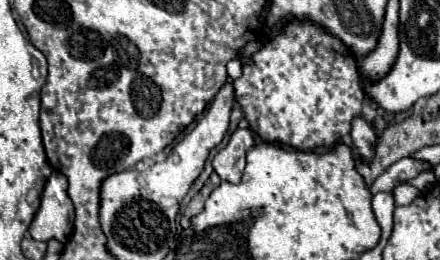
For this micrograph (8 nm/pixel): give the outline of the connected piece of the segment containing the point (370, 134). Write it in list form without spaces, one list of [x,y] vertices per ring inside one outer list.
[[[356,118],[352,122],[352,142],[356,146],[356,150],[360,152],[360,156],[370,162],[374,156],[374,148],[376,148],[376,134],[372,130],[372,126],[364,120],[364,118]]]

